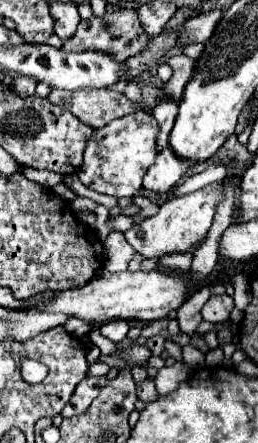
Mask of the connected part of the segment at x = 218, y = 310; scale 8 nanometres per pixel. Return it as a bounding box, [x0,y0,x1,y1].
[201,294,235,324]

